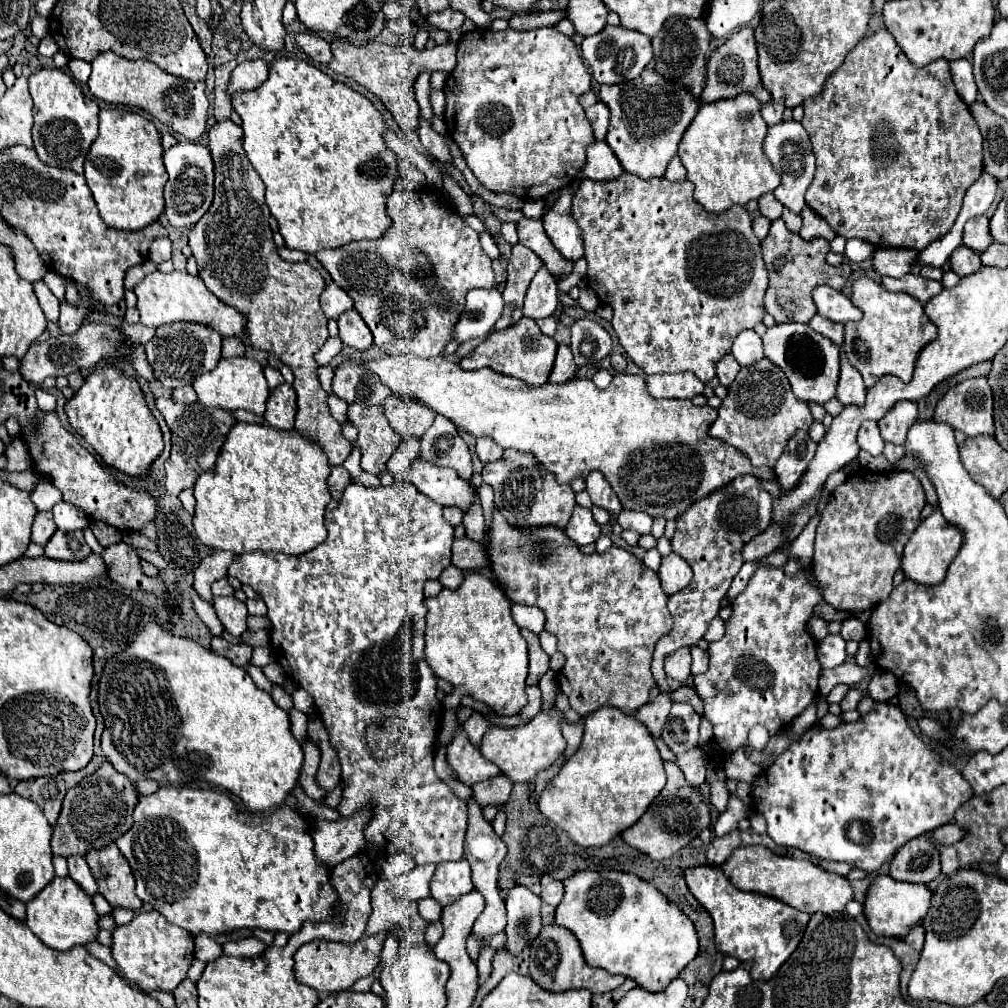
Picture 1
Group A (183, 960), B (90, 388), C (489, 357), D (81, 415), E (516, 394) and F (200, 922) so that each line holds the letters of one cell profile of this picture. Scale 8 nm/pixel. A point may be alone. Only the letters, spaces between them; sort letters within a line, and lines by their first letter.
A
B D
C
E
F

